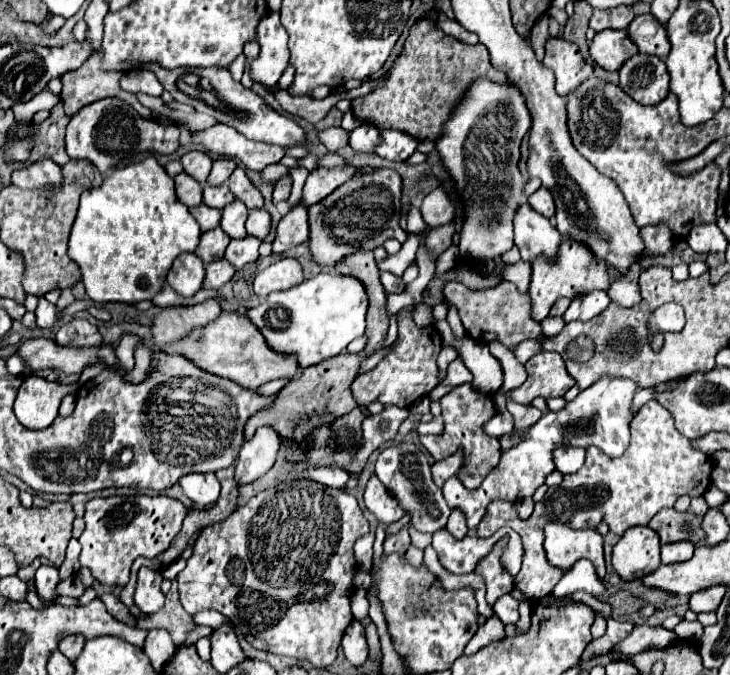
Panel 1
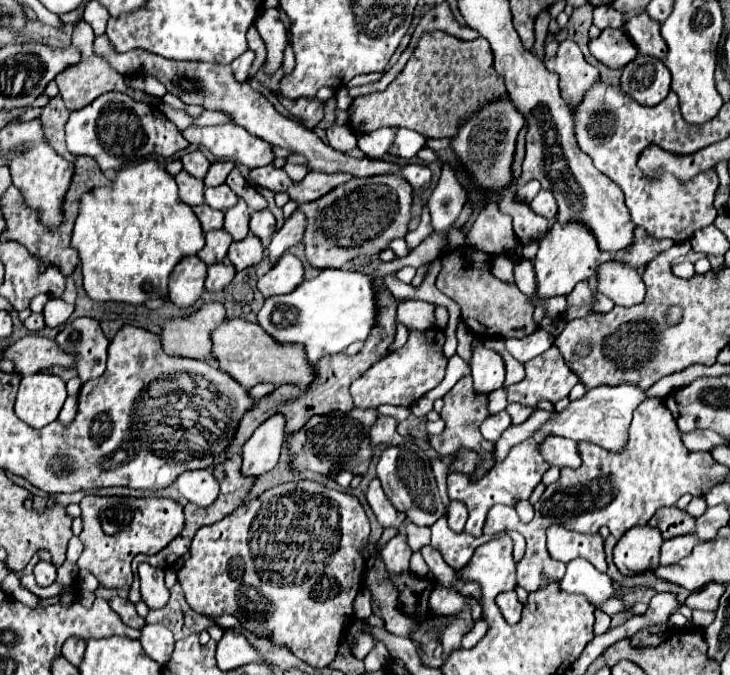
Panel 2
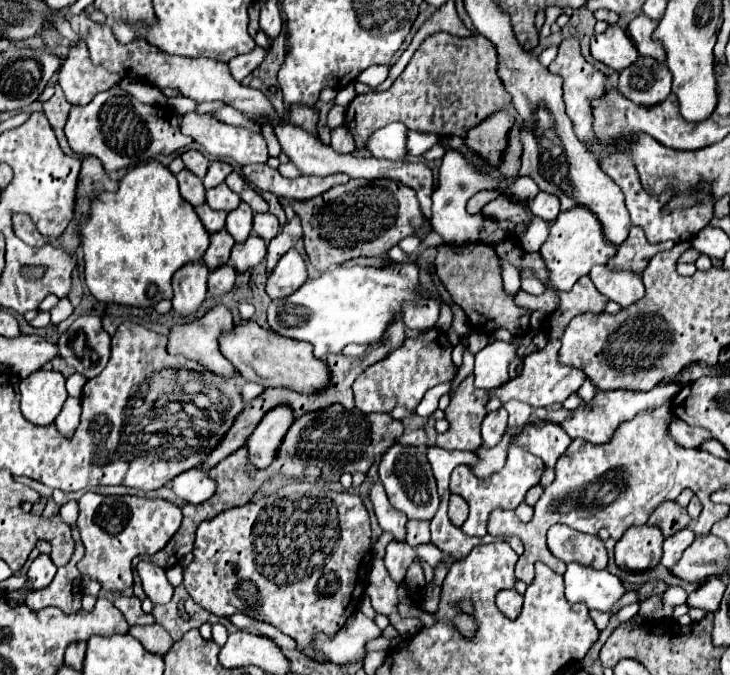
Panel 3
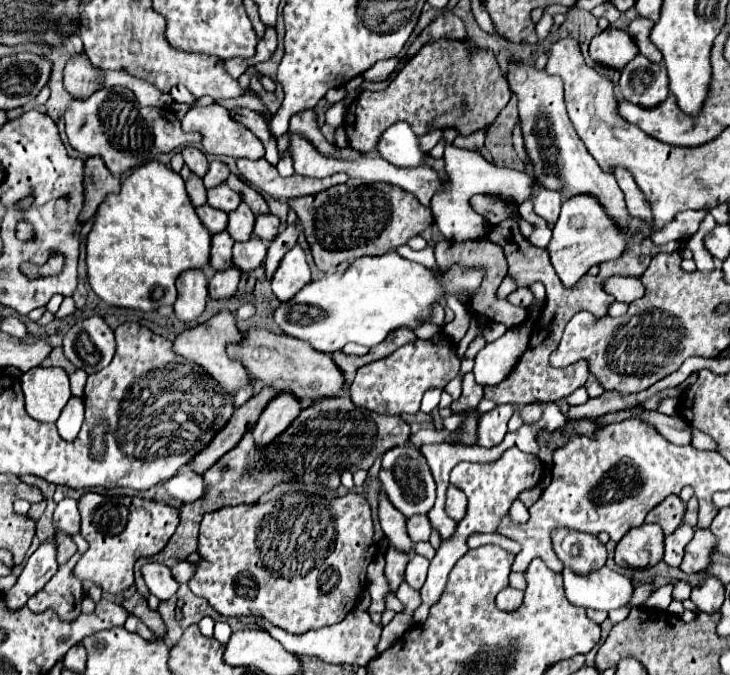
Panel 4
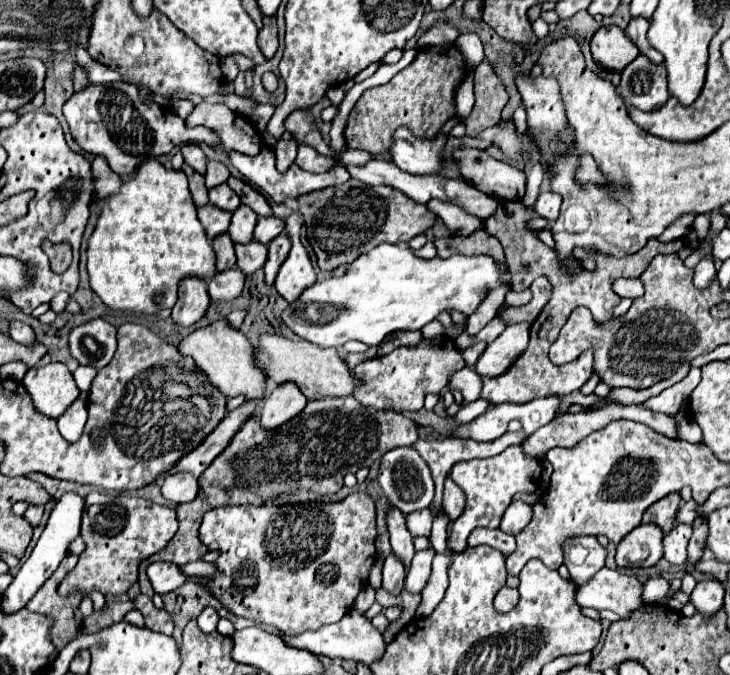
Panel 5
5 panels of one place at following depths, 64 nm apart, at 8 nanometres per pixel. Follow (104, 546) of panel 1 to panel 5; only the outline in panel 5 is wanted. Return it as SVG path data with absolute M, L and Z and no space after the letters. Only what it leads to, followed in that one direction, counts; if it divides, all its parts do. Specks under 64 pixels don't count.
M90 492L86 496L86 506L82 514L80 538L86 550L80 554L78 564L70 570L62 582L66 592L60 596L70 596L72 590L80 590L82 598L88 598L94 590L102 594L124 594L132 584L138 582L138 566L142 560L160 552L168 540L176 534L176 512L168 506L154 504L144 498L132 498L128 494L106 494Z

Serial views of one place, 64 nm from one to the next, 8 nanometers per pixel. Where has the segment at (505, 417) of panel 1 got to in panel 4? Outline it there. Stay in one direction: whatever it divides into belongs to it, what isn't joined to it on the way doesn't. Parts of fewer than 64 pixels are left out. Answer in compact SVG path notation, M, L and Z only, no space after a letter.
M504 404L504 406L496 406L494 410L482 414L476 426L476 444L486 446L486 448L496 446L504 438L508 420L512 418L516 410L518 408L512 404Z

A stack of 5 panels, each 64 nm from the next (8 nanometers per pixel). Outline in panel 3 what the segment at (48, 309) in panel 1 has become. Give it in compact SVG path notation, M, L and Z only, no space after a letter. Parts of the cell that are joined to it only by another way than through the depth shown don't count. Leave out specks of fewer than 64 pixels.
M62 298L62 300L58 302L58 306L50 310L50 314L52 314L52 324L60 324L62 320L66 320L66 318L73 313L73 310L74 307L70 304L70 300L68 300L68 298Z

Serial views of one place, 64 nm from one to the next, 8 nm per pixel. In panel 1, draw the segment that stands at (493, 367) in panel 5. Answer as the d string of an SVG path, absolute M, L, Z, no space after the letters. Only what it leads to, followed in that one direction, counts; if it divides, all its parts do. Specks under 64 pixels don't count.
M440 320L434 324L444 340L444 346L454 346L458 350L458 356L464 360L466 368L474 374L472 386L482 392L482 394L494 394L500 386L502 386L502 366L500 362L490 354L486 344L480 344L476 340L464 338L464 340L456 340L454 334L450 332L450 326L446 320Z

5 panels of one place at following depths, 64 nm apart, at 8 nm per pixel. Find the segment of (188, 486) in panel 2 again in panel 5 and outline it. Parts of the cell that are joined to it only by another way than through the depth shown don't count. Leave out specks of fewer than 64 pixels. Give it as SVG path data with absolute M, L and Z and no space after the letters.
M188 472L168 474L162 484L162 496L168 502L180 504L180 502L192 502L198 494L198 480Z

